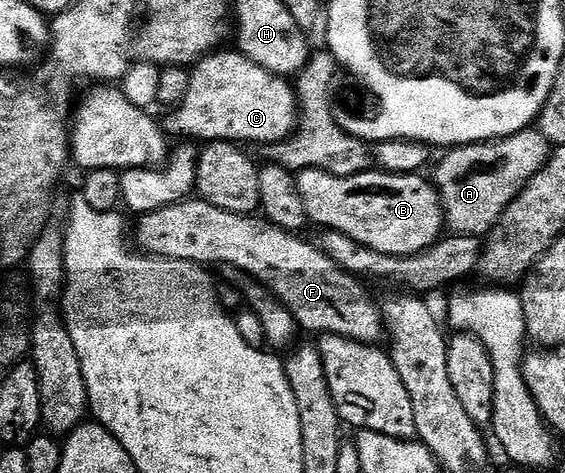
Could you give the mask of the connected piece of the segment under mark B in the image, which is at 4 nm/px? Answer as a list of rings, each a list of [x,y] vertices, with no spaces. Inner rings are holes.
[[[310,169],[296,175],[296,184],[309,220],[320,229],[341,231],[383,255],[417,255],[440,242],[446,231],[440,194],[424,177],[420,173],[390,177],[387,171],[369,169],[343,179]]]

